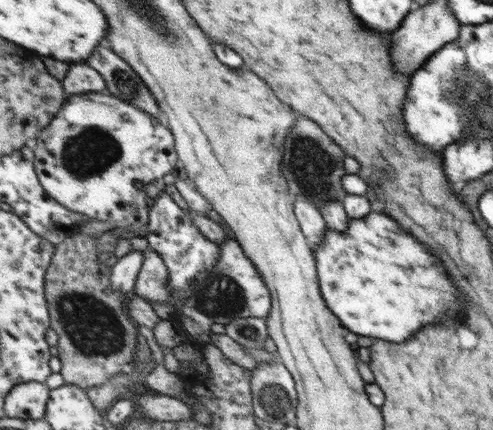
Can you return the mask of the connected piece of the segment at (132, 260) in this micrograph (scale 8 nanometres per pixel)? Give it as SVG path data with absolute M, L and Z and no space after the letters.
M132 250L128 255L119 259L119 262L113 266L112 287L116 291L133 295L134 290L137 290L140 272L144 270L146 259L146 254L138 250Z

